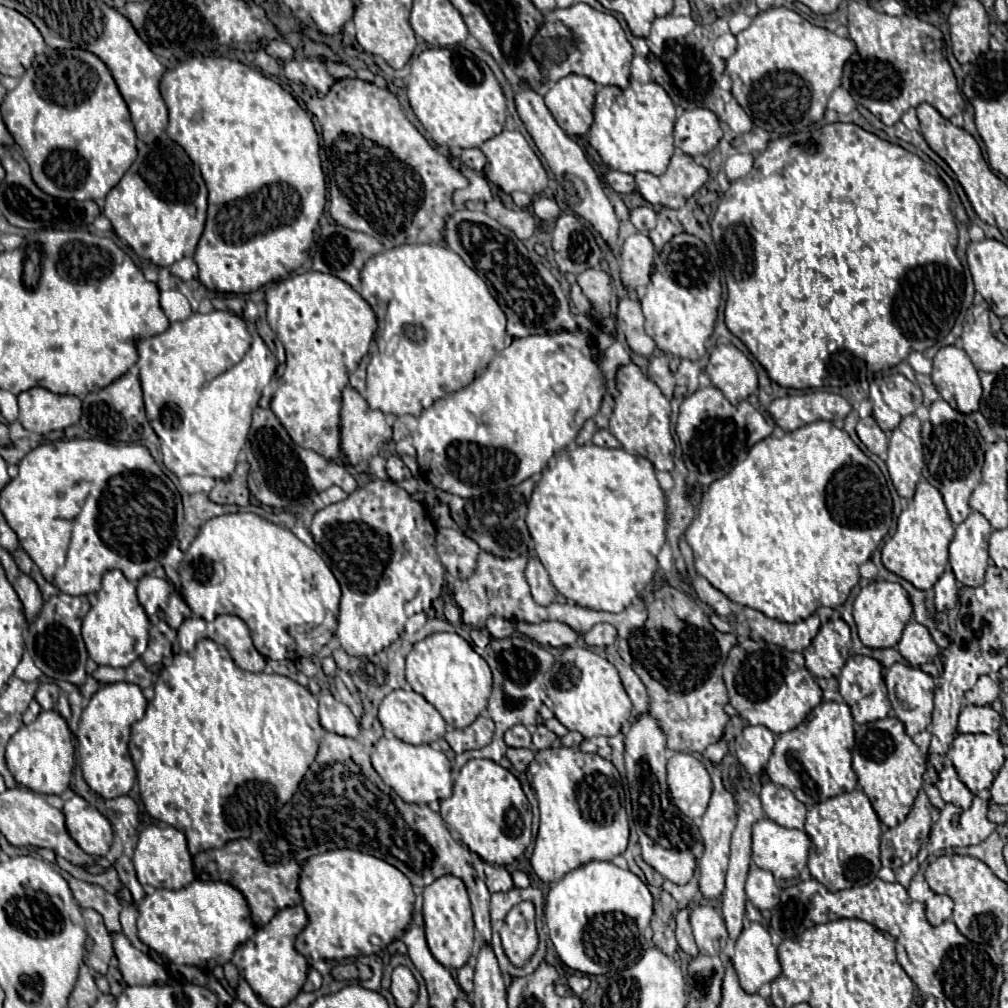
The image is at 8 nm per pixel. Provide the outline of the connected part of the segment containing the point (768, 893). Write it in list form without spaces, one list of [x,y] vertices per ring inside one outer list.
[[[752,864],[746,880],[746,896],[758,910],[772,910],[778,904],[780,890],[770,872]]]

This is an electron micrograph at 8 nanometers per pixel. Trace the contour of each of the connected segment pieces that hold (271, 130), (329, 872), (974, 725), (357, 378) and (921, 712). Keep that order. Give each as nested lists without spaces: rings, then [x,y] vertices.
[[[191,56],[181,61],[176,68],[168,70],[162,80],[160,80],[160,94],[168,106],[168,128],[166,134],[184,148],[184,152],[190,156],[190,160],[200,168],[202,178],[208,186],[208,220],[204,234],[198,242],[194,262],[200,268],[200,282],[212,290],[212,292],[222,292],[222,294],[248,294],[258,290],[260,286],[286,278],[290,272],[302,266],[302,262],[308,258],[308,248],[314,238],[314,230],[318,226],[318,220],[324,212],[327,202],[327,189],[324,180],[324,172],[320,166],[320,144],[318,144],[318,134],[314,130],[314,124],[310,116],[300,108],[300,104],[274,80],[266,78],[257,68],[250,68],[238,60],[230,60],[223,56]]]
[[[348,848],[310,856],[302,866],[298,892],[308,914],[308,925],[297,936],[295,948],[314,960],[378,954],[404,934],[414,910],[412,884],[398,868]]]
[[[966,704],[958,716],[958,732],[960,734],[994,734],[998,732],[1002,716],[992,710],[992,706],[972,706]]]
[[[368,356],[360,362],[358,370],[350,374],[350,386],[352,386],[354,390],[358,390],[362,396],[364,396],[364,392],[366,392],[366,386],[364,386],[364,378],[366,378],[366,362],[368,362]]]
[[[892,664],[884,676],[894,714],[902,720],[906,734],[914,736],[932,720],[934,680],[930,674],[908,664]]]

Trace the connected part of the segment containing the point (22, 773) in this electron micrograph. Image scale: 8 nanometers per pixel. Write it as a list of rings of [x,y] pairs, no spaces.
[[[42,710],[32,724],[22,726],[10,738],[10,744],[6,746],[6,764],[18,784],[46,796],[64,794],[68,790],[74,768],[74,746],[66,720],[54,710]]]

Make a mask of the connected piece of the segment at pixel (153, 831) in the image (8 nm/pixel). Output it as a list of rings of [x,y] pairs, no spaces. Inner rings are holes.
[[[164,822],[149,825],[141,830],[132,862],[140,884],[150,884],[154,888],[178,890],[194,880],[192,856],[186,848],[184,834]]]

